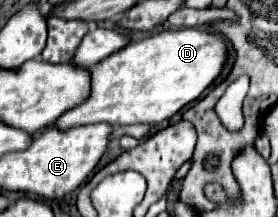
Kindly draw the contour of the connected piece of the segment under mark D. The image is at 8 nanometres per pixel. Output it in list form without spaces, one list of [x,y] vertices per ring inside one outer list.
[[[182,28],[182,30],[164,30],[160,34],[154,34],[150,38],[144,38],[140,42],[128,44],[116,54],[110,54],[102,62],[88,68],[90,72],[90,98],[82,102],[82,106],[76,106],[68,112],[64,112],[54,126],[58,130],[68,130],[72,126],[86,126],[86,124],[100,124],[108,122],[110,126],[116,124],[160,124],[168,118],[172,118],[180,108],[196,100],[222,72],[222,66],[226,62],[226,44],[220,34],[200,30],[200,28]]]

